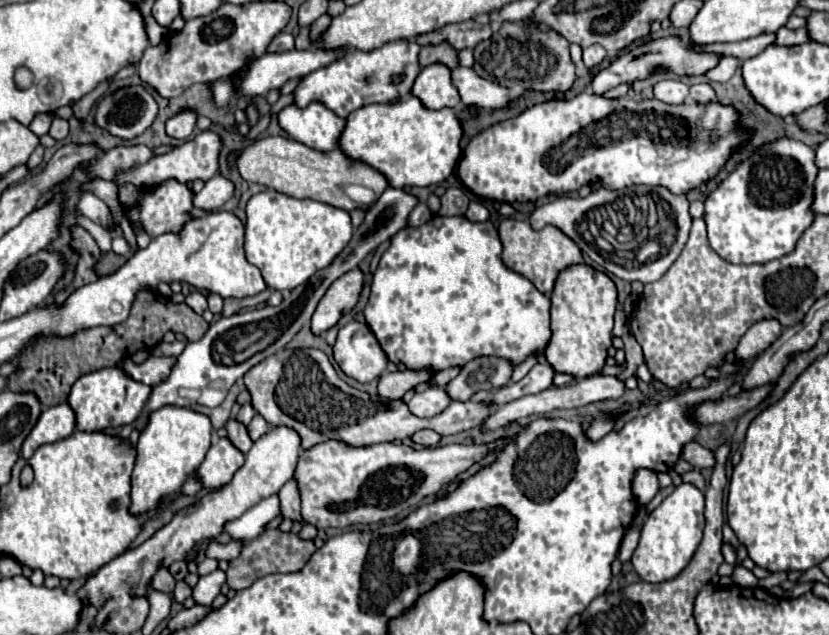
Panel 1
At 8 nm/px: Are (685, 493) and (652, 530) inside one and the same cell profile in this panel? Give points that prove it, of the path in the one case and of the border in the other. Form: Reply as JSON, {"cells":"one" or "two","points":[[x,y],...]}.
{"cells":"one","points":[[679,504],[670,529],[653,524]]}

